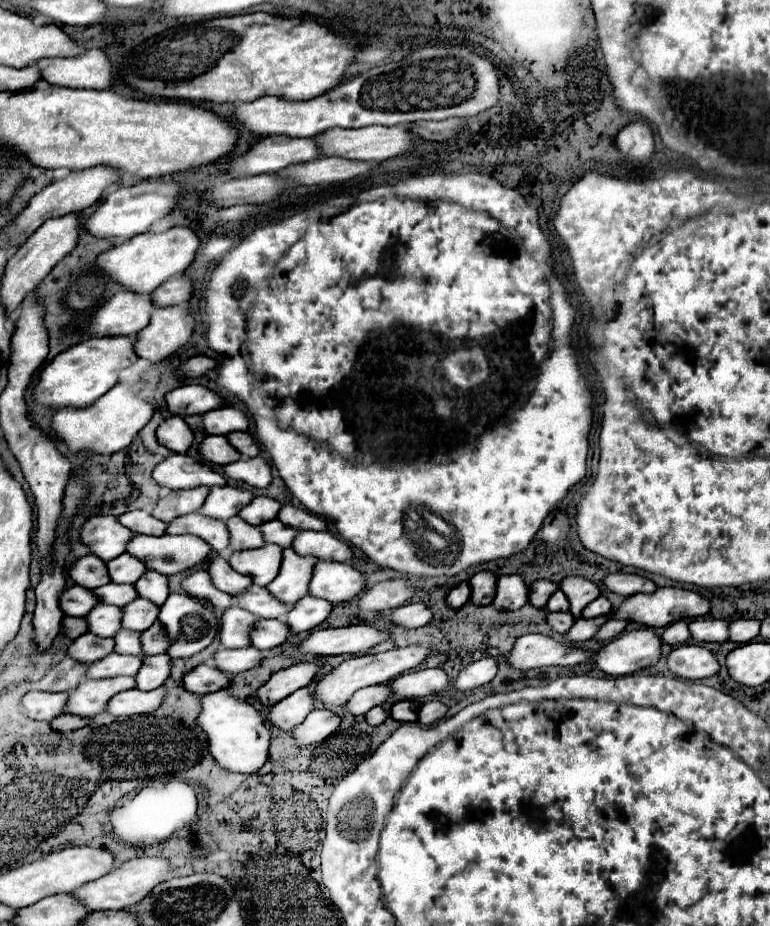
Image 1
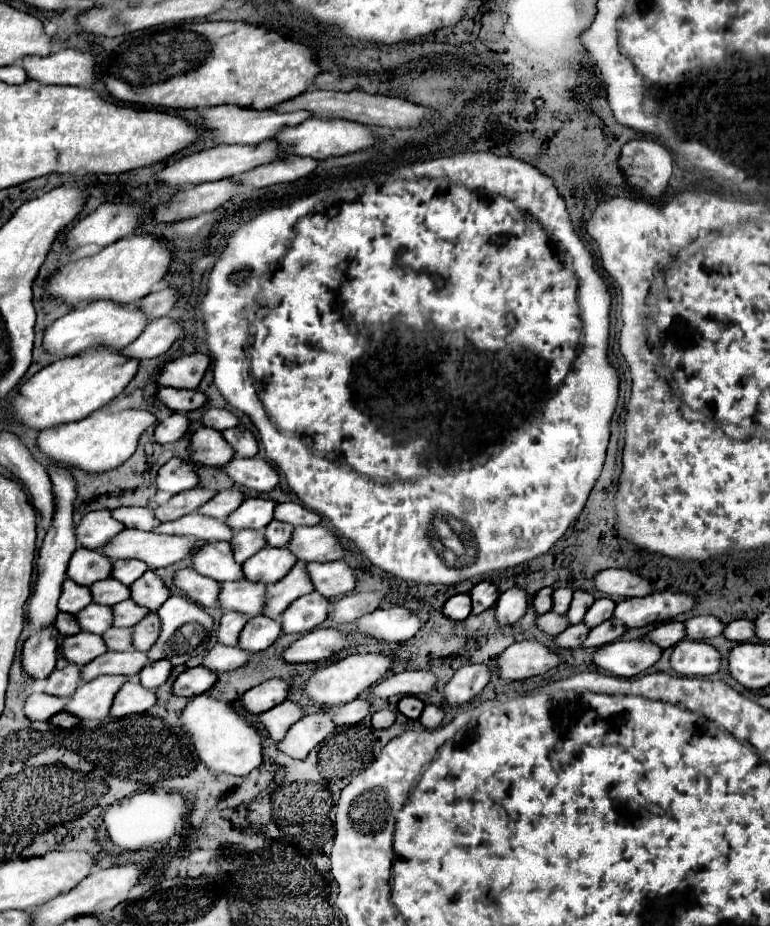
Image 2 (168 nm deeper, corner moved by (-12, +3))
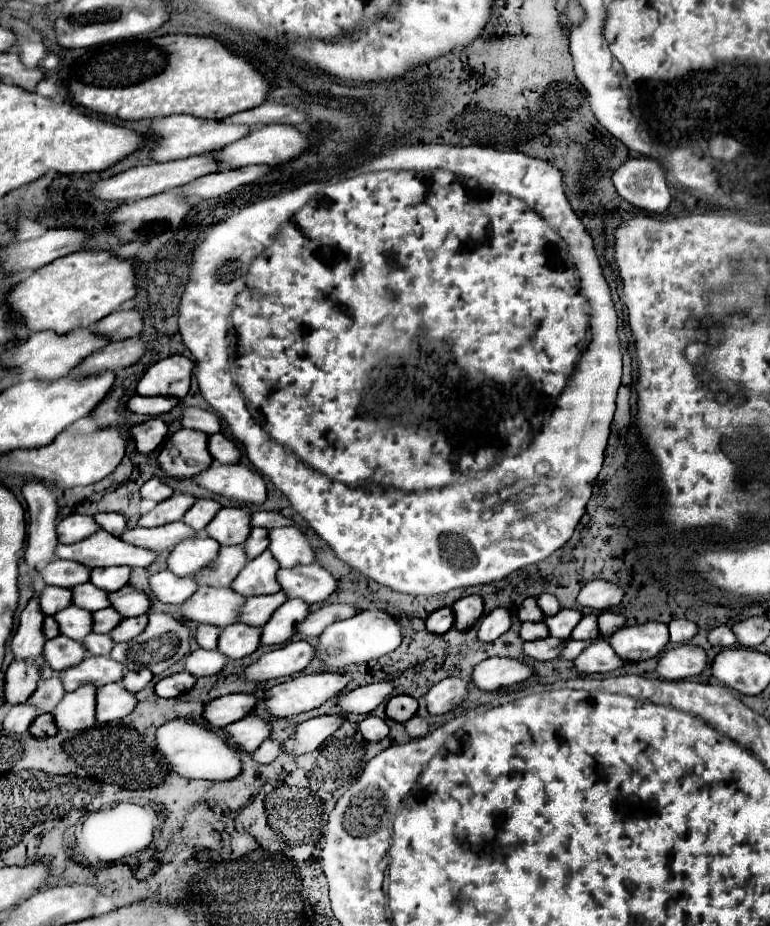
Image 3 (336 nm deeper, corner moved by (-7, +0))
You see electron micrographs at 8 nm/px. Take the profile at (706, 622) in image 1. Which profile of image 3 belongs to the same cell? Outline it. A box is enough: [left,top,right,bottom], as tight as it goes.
[667,619,697,643]

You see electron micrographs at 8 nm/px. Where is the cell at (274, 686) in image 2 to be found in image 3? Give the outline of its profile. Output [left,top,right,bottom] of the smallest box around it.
[203,693,257,727]

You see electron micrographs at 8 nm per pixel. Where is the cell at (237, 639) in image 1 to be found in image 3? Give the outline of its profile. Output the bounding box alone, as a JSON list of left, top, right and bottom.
[195,625,221,649]

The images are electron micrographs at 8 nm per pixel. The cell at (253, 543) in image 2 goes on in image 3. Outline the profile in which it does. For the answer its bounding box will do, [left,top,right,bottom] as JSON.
[193,545,245,587]

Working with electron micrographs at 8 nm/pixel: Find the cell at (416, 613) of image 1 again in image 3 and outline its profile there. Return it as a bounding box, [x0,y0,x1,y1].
[315,611,401,669]

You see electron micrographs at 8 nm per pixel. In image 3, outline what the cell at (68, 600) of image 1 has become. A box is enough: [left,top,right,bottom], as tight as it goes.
[39,587,71,615]

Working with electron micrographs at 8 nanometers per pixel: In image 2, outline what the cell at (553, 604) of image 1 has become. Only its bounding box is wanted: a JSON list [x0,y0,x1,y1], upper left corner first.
[554,588,574,614]

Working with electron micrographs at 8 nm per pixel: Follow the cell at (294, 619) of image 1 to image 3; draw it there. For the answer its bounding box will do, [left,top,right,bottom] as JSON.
[261,599,309,645]

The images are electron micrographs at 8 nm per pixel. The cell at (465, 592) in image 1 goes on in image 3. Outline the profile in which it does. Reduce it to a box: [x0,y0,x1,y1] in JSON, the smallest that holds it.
[425,607,453,635]

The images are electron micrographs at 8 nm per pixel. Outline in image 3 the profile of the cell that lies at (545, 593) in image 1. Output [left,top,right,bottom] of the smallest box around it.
[517,597,543,621]

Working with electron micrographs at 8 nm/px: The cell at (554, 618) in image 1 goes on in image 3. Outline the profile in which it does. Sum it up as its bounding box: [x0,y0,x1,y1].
[519,623,549,641]

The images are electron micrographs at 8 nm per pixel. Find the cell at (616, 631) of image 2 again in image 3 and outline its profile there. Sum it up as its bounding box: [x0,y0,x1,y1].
[559,639,589,659]

